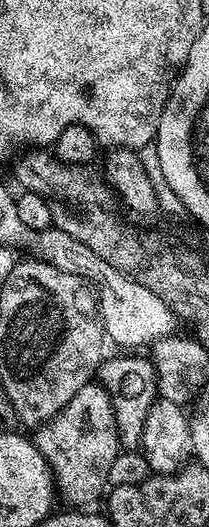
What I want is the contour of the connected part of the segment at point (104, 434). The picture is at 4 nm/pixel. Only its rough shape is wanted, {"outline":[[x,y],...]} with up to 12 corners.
{"outline":[[93,382],[84,408],[47,425],[41,453],[59,499],[105,495],[122,450],[112,400]]}

